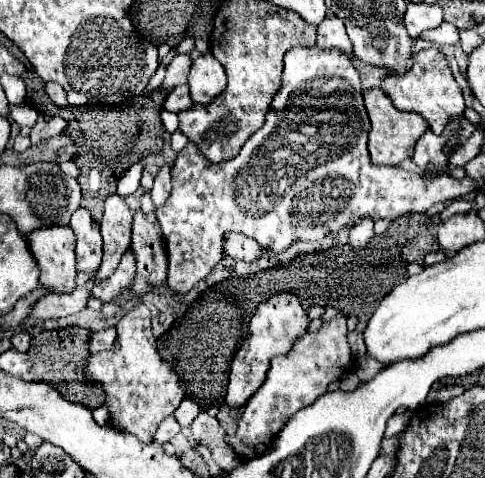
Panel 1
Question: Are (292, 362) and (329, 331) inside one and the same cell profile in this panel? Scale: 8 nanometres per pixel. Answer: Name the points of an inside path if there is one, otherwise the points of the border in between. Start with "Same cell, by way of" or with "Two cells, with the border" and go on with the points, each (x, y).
Same cell, by way of (318, 355)

